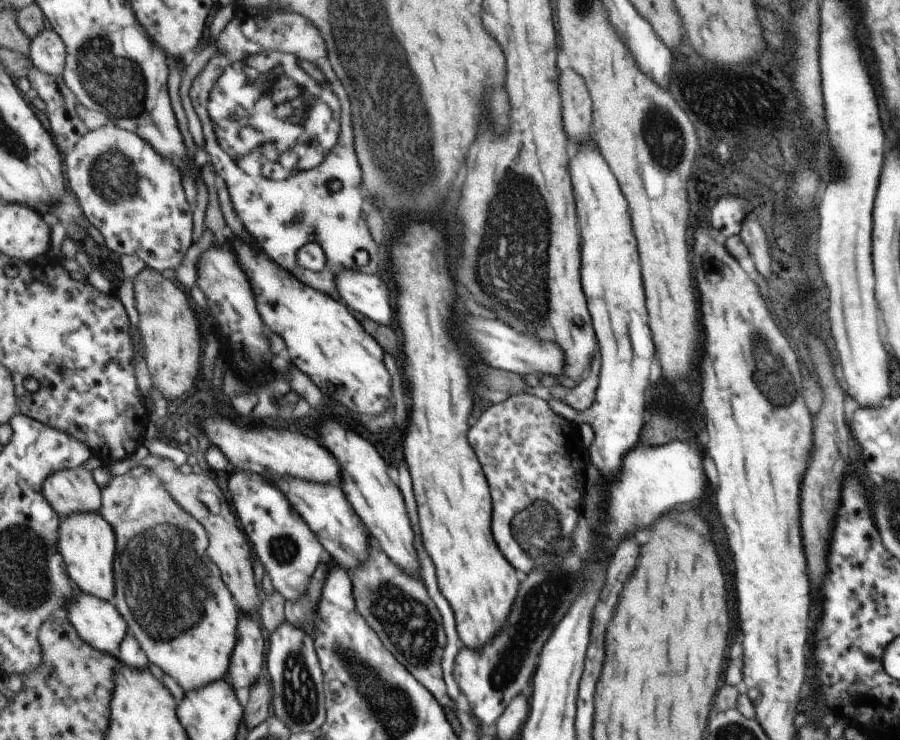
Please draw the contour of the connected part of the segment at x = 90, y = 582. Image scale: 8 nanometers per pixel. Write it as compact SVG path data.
M74 513L62 520L59 534L60 555L63 555L72 583L81 592L105 602L116 597L117 536L113 529L100 513Z

